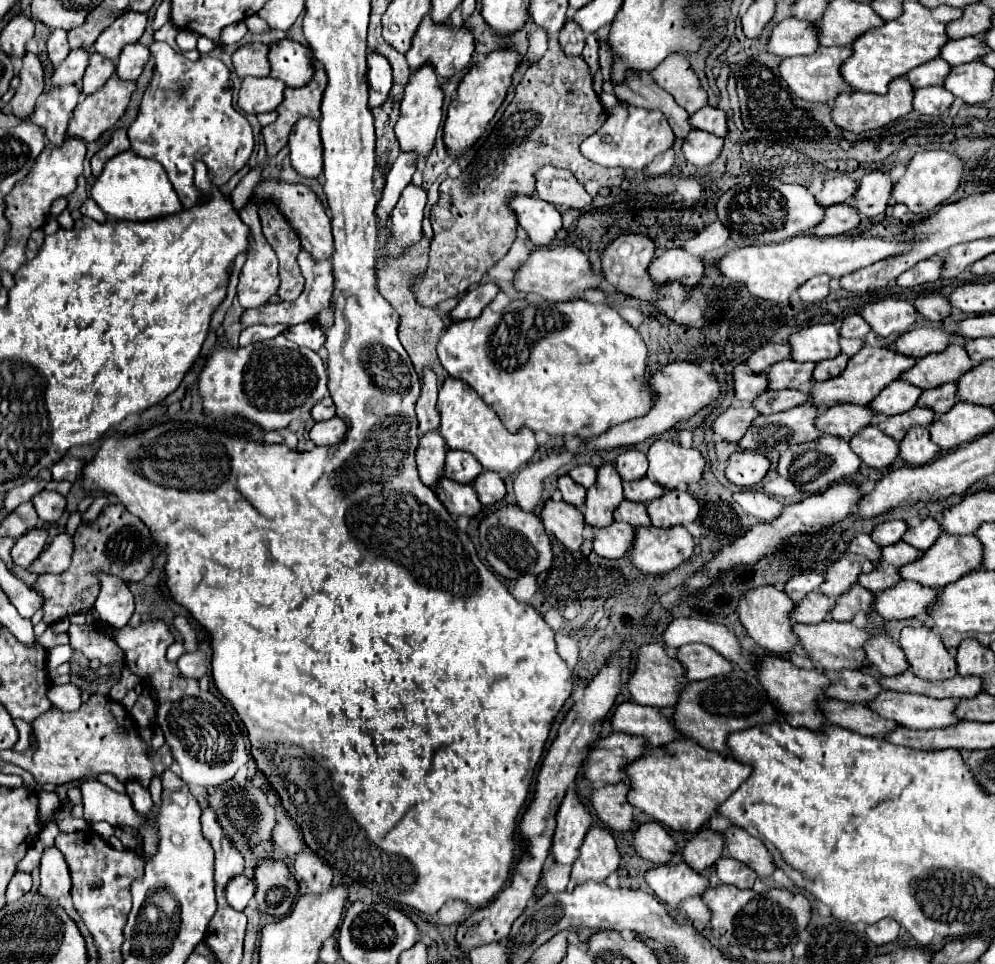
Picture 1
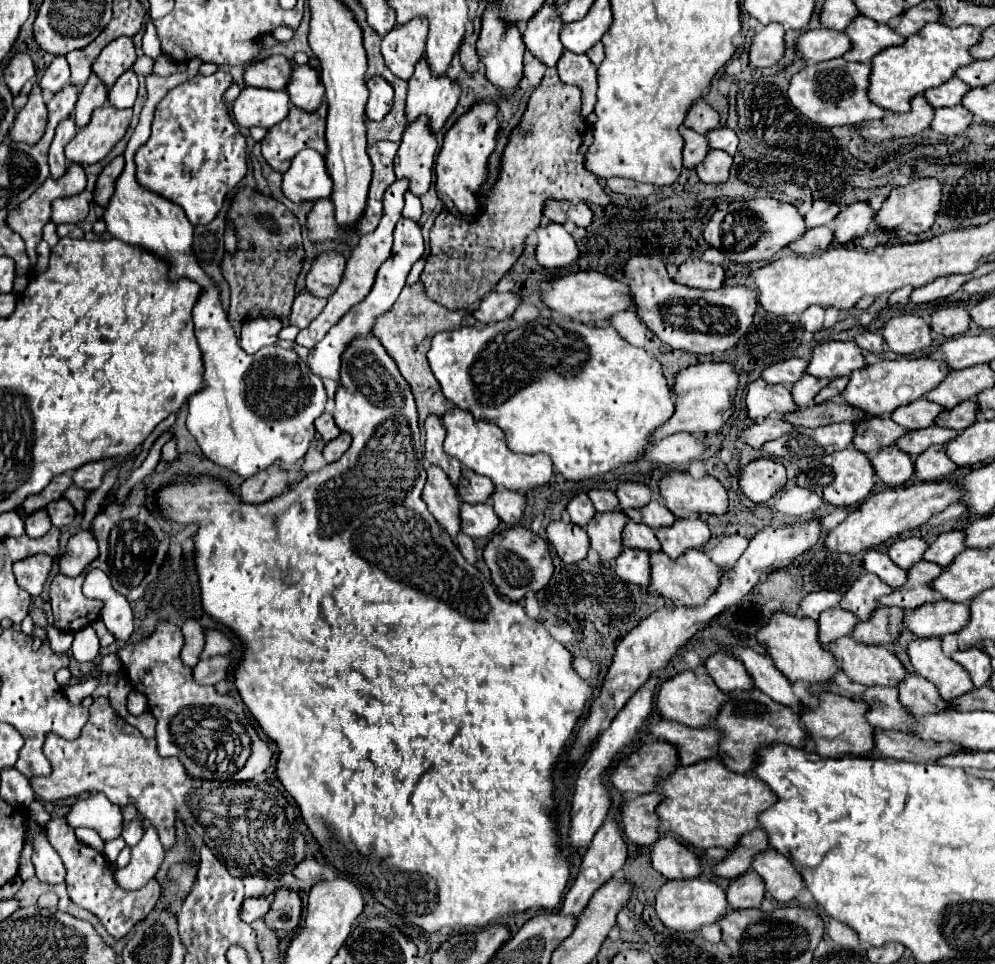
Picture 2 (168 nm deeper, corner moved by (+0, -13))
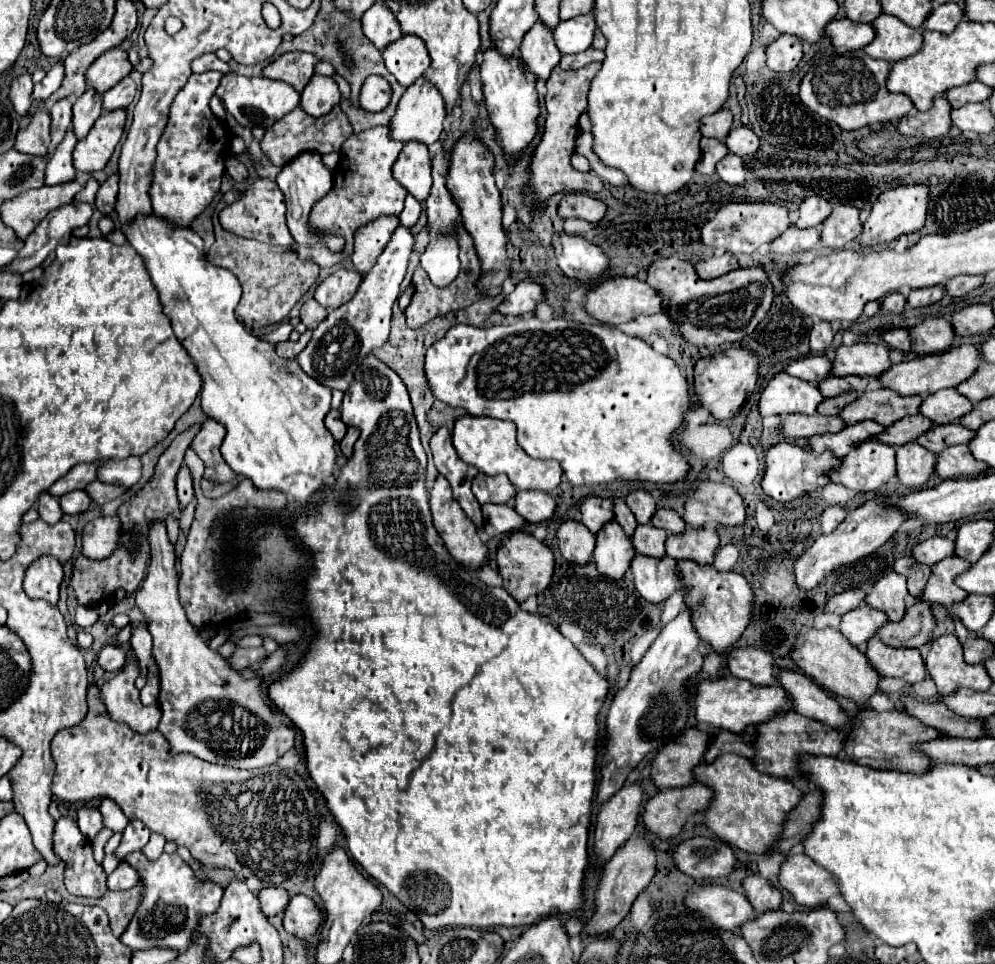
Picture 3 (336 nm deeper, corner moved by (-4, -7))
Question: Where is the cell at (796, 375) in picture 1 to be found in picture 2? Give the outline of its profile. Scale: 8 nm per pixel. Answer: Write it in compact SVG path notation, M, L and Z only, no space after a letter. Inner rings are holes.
M804 374L804 378L800 378L800 382L796 382L792 386L792 398L800 408L806 408L812 404L814 396L828 384L828 378L814 378L810 374Z

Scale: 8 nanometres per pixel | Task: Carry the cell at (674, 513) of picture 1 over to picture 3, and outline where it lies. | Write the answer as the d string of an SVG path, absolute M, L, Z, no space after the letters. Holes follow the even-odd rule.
M700 528L682 534L670 534L666 540L666 554L674 560L692 560L696 564L712 564L720 546L716 530Z

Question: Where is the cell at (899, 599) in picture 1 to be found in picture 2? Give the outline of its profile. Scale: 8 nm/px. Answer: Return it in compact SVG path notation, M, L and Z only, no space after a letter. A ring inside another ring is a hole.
M926 602L904 614L904 628L916 636L944 636L964 628L968 620L968 602Z

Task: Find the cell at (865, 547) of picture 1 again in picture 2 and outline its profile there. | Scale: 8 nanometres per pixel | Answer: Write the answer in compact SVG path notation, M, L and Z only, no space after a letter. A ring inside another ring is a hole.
M868 550L862 558L862 566L866 572L876 574L882 582L886 582L892 588L900 588L906 582L906 570L898 568L884 552Z

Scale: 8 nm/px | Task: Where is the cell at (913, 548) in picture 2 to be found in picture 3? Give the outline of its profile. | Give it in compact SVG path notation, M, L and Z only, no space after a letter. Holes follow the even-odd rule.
M934 536L934 538L928 538L926 542L918 544L914 550L912 550L914 558L926 566L934 566L938 564L940 560L944 560L946 556L954 556L956 554L956 546L952 540L944 538L944 536Z

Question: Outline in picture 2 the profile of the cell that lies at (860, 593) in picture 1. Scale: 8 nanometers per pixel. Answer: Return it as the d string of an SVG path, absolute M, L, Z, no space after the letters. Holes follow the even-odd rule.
M878 606L876 614L868 622L858 622L852 630L852 638L862 644L890 644L892 634L898 632L902 622L902 612L898 608Z

